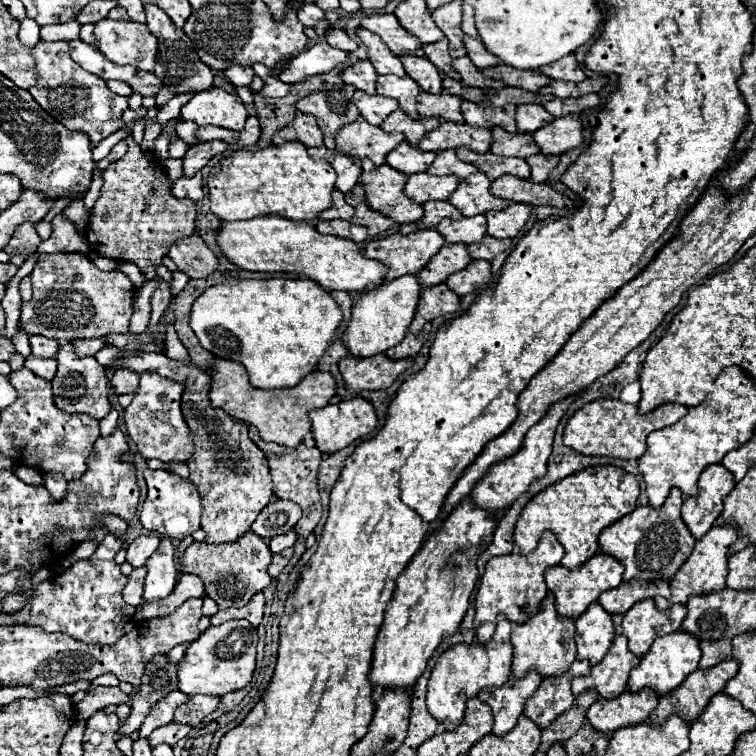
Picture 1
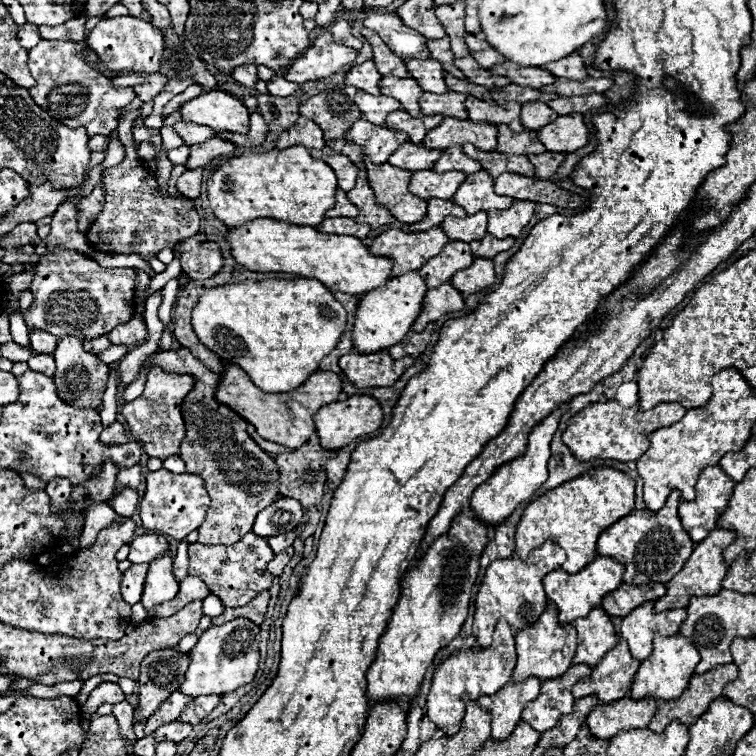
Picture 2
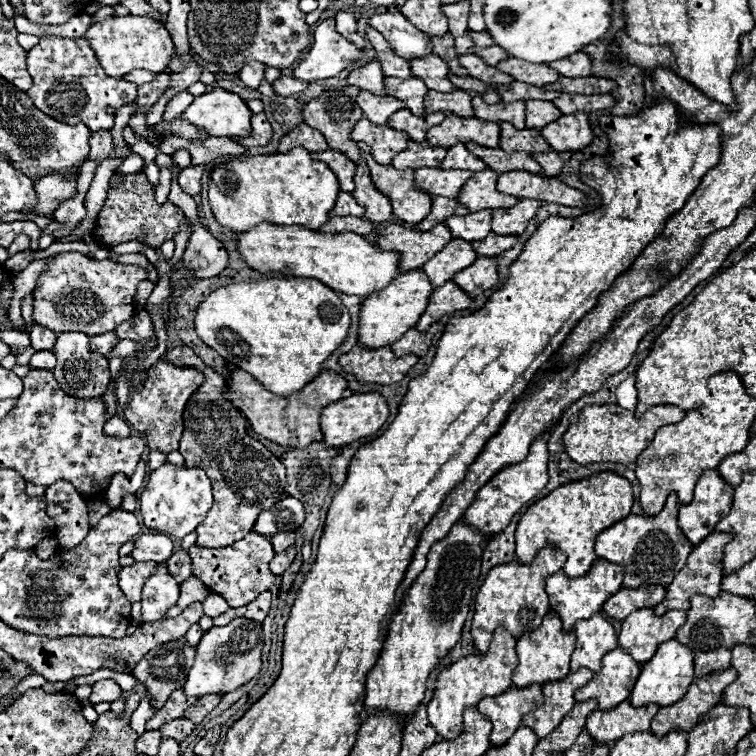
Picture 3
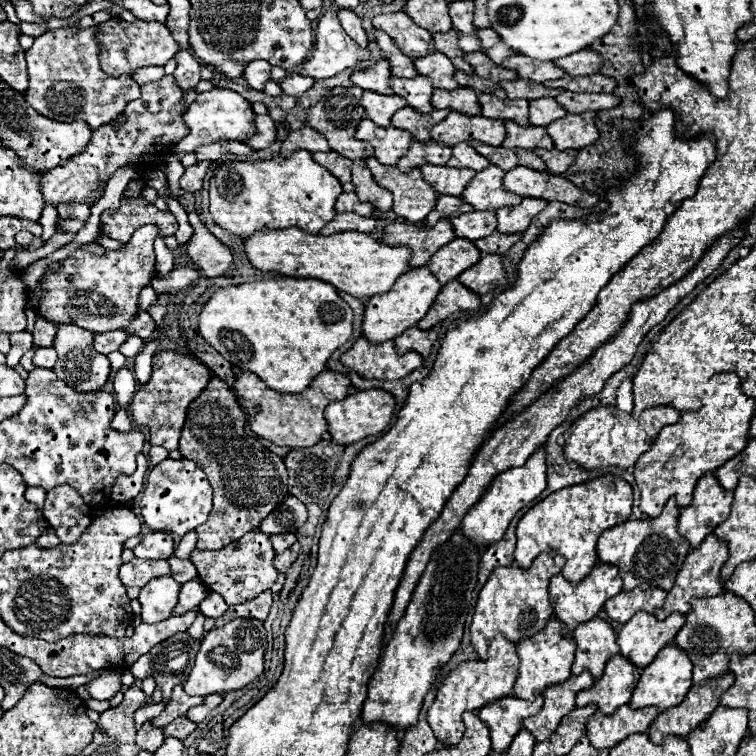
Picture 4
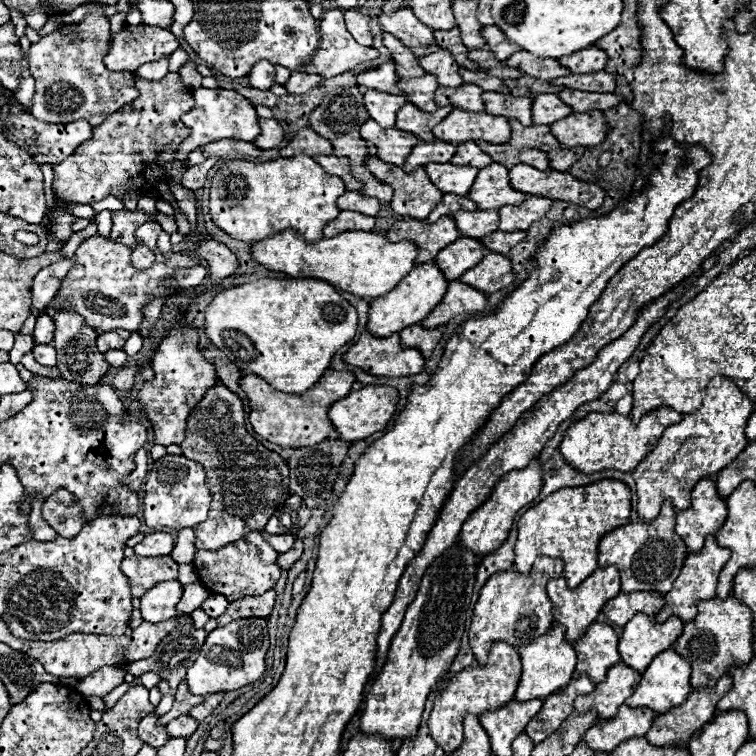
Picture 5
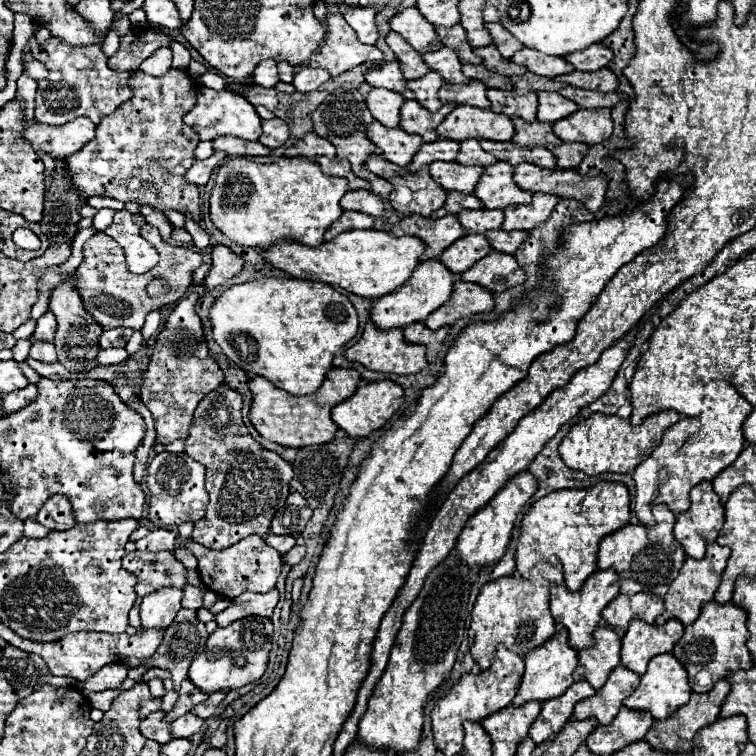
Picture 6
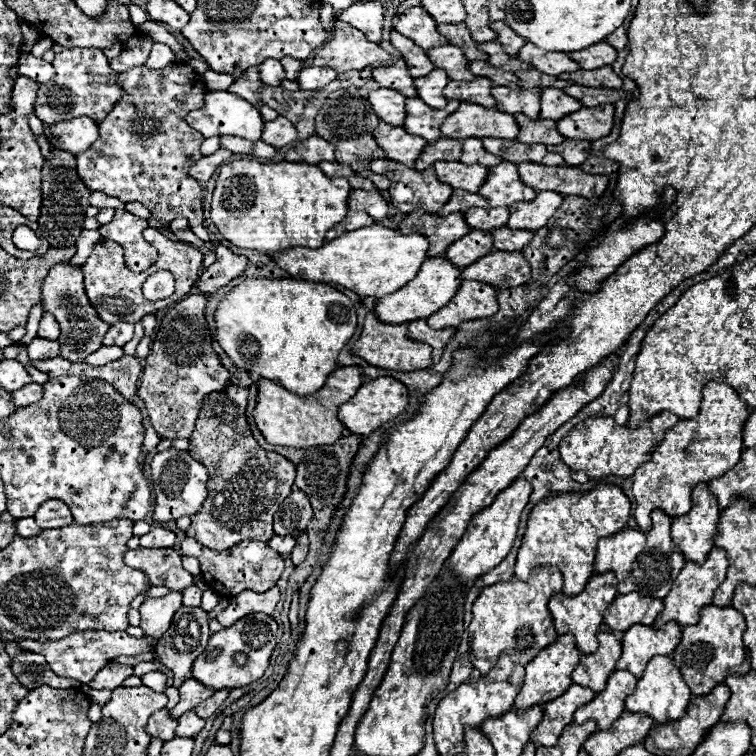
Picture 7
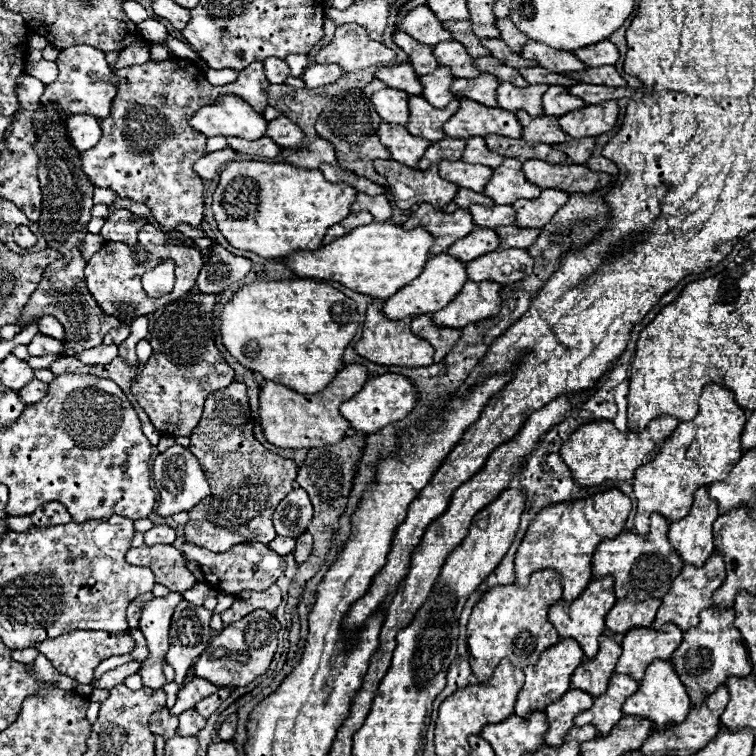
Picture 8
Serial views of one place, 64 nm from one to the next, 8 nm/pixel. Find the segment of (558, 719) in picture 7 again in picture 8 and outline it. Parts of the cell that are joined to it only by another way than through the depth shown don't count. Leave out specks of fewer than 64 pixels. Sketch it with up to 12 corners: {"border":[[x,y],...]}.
{"border":[[572,688],[544,710],[546,746],[560,746],[592,694]]}

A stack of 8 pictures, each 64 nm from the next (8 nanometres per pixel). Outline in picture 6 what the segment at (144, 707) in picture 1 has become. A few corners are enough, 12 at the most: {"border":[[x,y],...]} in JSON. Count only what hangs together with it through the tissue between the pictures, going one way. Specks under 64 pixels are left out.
{"border":[[182,608],[156,654],[140,666],[168,670],[178,690],[208,632]]}

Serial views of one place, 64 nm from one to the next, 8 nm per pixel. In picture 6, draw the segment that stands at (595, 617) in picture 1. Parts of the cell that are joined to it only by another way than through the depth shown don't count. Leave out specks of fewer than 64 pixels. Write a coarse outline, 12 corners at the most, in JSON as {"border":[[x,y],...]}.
{"border":[[598,626],[594,644],[578,650],[574,680],[602,688],[620,666],[620,638]]}

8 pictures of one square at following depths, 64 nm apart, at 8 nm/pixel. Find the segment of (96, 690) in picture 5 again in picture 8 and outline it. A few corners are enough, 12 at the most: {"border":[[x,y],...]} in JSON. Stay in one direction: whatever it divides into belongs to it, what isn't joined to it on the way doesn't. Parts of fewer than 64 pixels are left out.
{"border":[[128,662],[108,670],[96,680],[96,688],[114,688],[130,674],[136,674],[140,662]]}

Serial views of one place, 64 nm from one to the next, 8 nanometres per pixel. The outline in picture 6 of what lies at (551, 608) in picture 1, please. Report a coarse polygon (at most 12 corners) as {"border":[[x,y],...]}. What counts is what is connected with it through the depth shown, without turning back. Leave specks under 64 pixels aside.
{"border":[[564,628],[524,656],[514,706],[562,696],[578,652]]}

